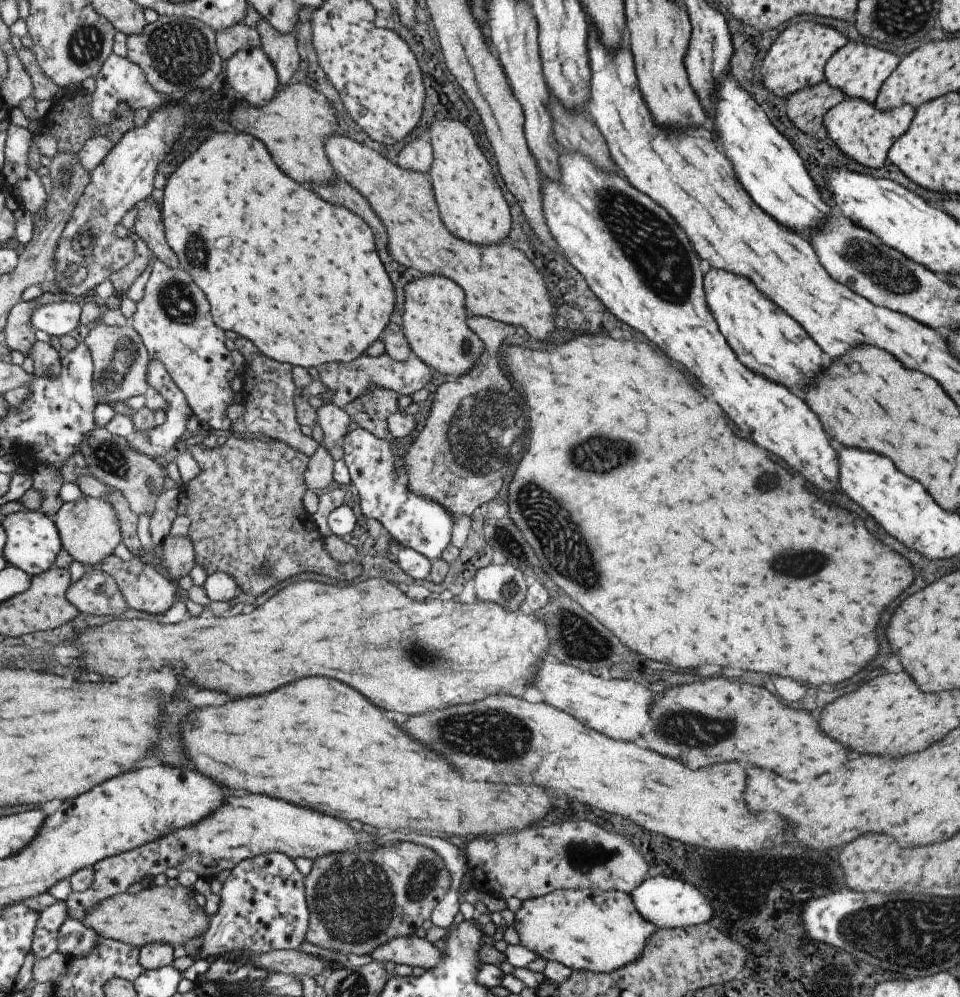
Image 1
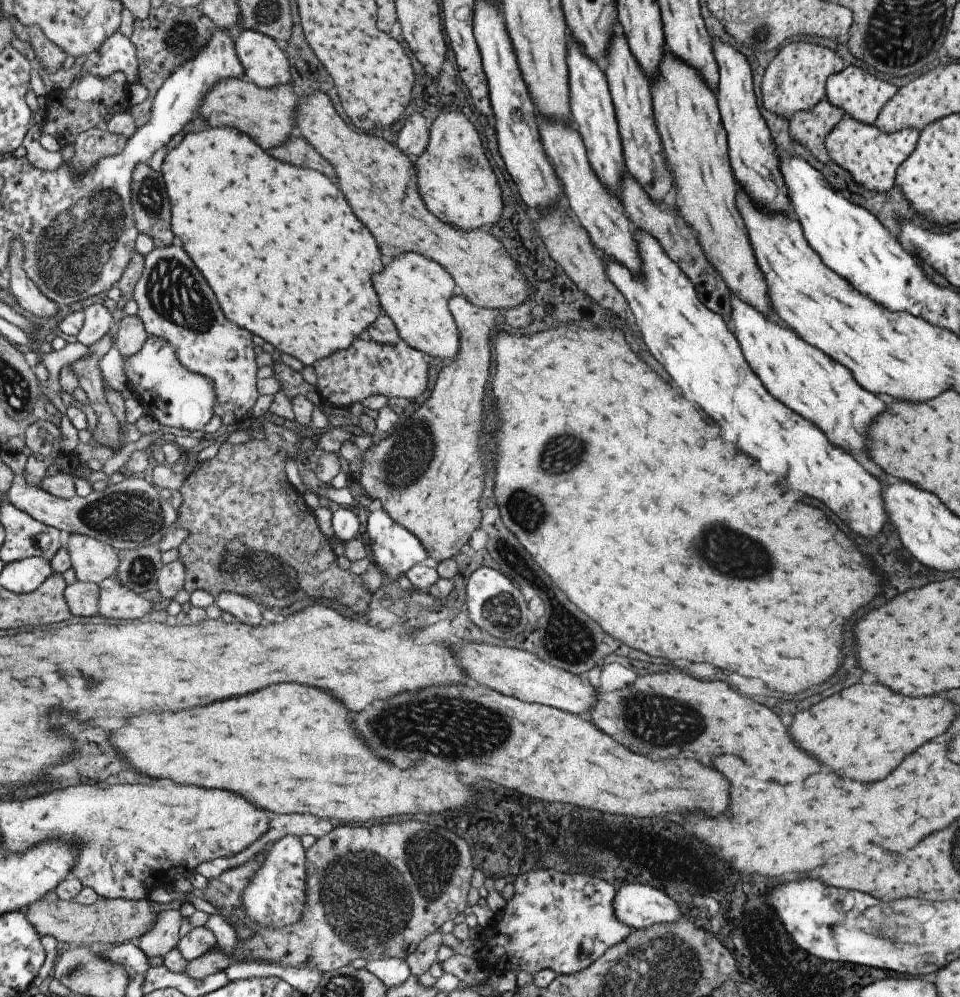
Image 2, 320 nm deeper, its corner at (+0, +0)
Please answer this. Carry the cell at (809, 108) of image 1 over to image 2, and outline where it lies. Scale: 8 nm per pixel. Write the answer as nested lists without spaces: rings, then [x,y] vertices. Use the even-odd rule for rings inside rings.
[[[821,100],[809,110],[794,112],[788,119],[788,133],[793,142],[798,142],[805,154],[811,152],[815,160],[825,164],[829,155],[823,141],[827,133],[845,116],[829,101]]]

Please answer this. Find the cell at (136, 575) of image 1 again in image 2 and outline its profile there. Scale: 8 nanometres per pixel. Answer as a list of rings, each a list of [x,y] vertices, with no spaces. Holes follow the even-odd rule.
[[[113,575],[98,584],[97,612],[113,620],[135,620],[154,610],[150,600],[117,582]]]

